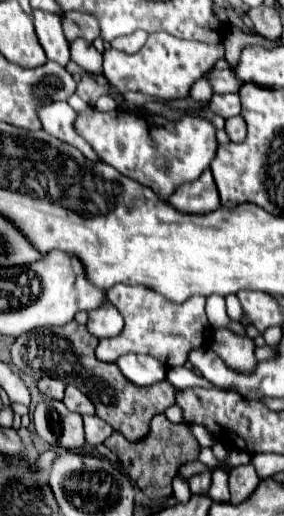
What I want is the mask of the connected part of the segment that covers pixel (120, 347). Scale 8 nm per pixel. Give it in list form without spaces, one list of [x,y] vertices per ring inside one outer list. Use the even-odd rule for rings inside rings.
[[[116,285],[108,289],[108,301],[118,307],[124,317],[124,329],[112,339],[102,339],[96,347],[96,359],[112,363],[120,353],[146,353],[160,359],[166,367],[178,367],[188,361],[188,353],[198,347],[208,347],[212,339],[212,327],[204,313],[206,297],[194,295],[184,303],[170,303],[164,295],[156,295],[150,287],[140,285]]]

